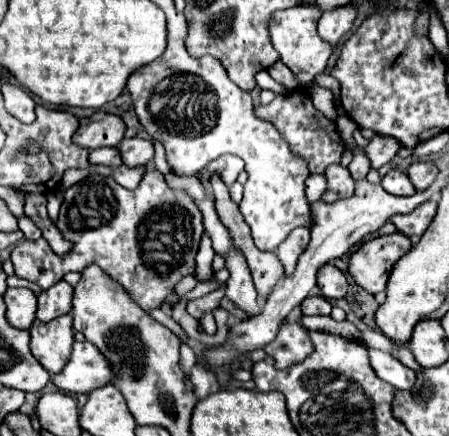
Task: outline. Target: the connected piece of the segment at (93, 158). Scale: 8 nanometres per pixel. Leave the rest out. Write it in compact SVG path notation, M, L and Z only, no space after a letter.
M97 148L97 150L93 150L89 154L89 162L91 164L105 164L105 166L119 166L119 164L123 164L117 148Z

